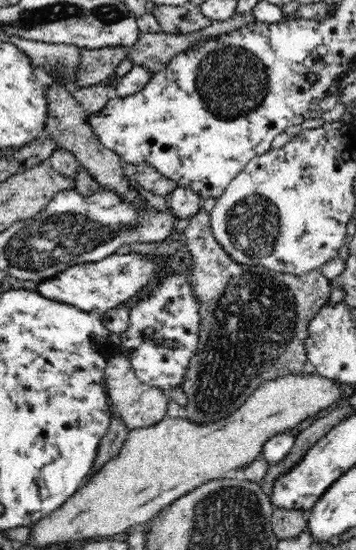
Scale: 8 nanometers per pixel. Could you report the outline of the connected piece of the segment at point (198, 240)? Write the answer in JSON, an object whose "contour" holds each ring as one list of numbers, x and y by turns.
{"contour":[[203,208,189,218,182,234,183,249,191,254,189,285,200,304,200,335,180,386,187,396,187,405,181,414,197,424,209,424,233,414,267,380,287,374,302,374,303,364,308,360,305,351,305,340,309,336,307,326,319,308,329,300,331,288,320,269,297,276,272,271,261,265,237,263,215,239,210,227,210,214]]}

